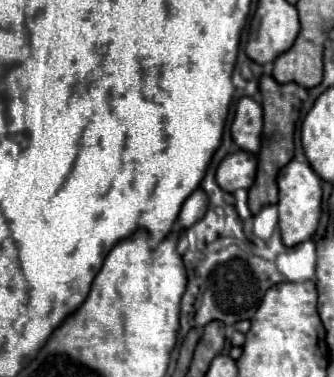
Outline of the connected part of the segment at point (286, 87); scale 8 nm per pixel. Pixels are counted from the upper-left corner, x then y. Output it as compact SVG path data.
M272 76L260 78L262 110L264 110L264 136L262 136L262 150L258 154L258 178L256 178L254 186L248 190L248 206L254 216L264 206L278 202L278 184L276 184L278 170L294 158L294 124L298 122L298 114L300 114L300 98L298 98L296 90L298 90L296 84L278 84Z

